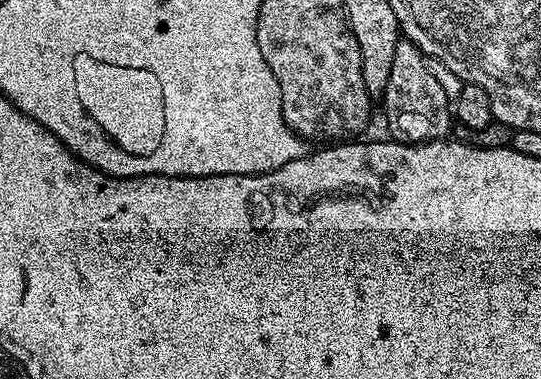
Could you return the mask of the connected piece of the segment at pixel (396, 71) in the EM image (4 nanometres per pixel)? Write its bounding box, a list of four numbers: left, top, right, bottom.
[380,37,452,143]

